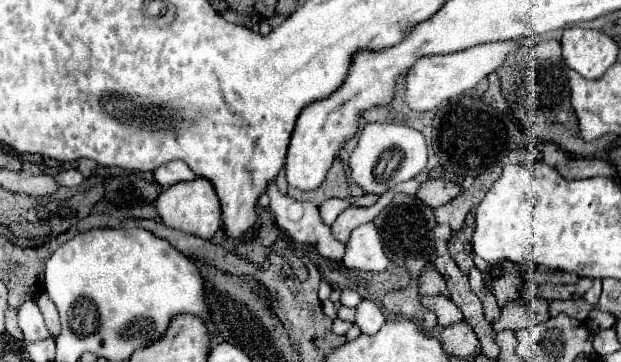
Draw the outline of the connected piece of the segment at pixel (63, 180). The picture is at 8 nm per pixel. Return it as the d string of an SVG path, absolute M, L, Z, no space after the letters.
M67 169L67 171L63 171L63 173L59 173L55 177L55 181L57 181L59 187L77 187L77 185L83 183L83 179L85 177L77 169Z

